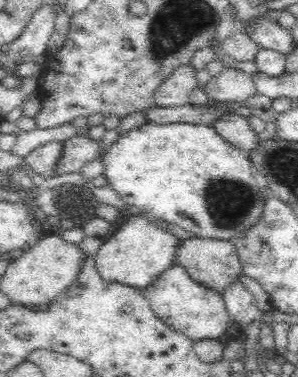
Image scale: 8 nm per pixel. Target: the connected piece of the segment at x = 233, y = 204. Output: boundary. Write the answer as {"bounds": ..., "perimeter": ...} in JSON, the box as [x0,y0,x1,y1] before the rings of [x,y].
{"bounds":[100,123,264,240],"perimeter":[[[145,123],[124,131],[100,155],[107,185],[134,211],[175,223],[195,237],[229,240],[253,225],[261,215],[264,193],[257,186],[246,153],[235,149],[208,125],[193,123]]]}

